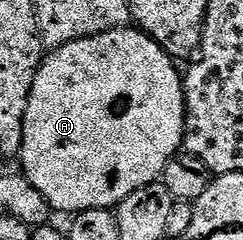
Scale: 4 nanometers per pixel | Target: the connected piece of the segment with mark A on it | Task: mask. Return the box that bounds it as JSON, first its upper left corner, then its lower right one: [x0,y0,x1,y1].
[21,27,187,215]

